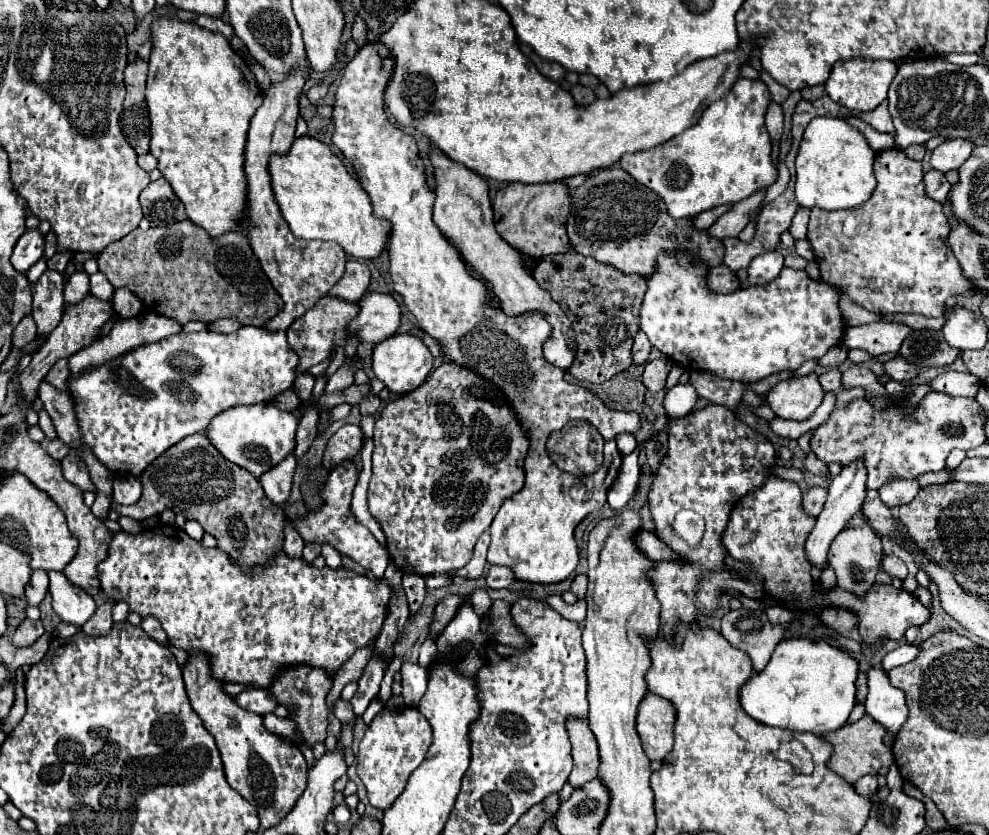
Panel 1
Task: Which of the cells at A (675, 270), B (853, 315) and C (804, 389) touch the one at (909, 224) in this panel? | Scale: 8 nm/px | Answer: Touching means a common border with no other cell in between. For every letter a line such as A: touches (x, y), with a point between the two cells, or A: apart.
A: touches (834, 285)
B: touches (861, 305)
C: apart

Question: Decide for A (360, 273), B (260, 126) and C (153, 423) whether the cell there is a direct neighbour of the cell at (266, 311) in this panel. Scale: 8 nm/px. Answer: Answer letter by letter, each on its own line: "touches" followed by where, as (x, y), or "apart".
A: apart
B: touches (268, 278)
C: touches (252, 325)

